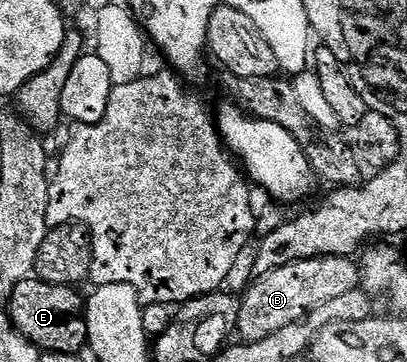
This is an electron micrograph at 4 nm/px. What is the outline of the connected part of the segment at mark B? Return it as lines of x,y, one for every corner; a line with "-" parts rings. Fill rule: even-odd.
352,257
312,258
295,264
276,266
256,279
258,282
240,299
236,333
246,342
263,340
273,332
302,321
329,300
358,289
361,271

